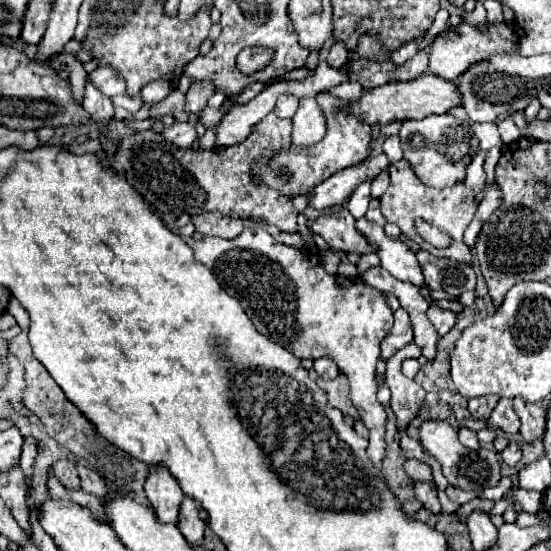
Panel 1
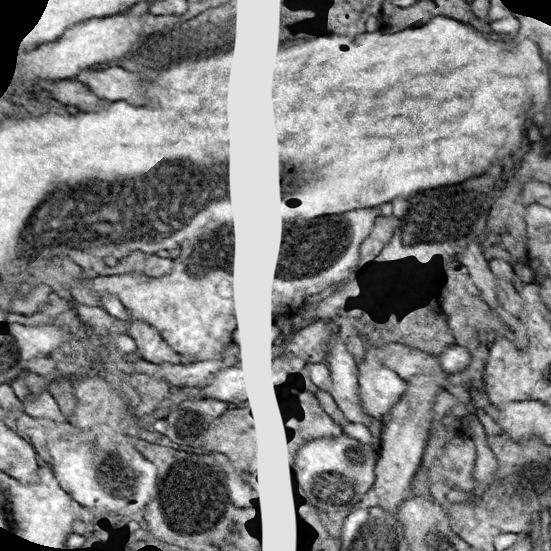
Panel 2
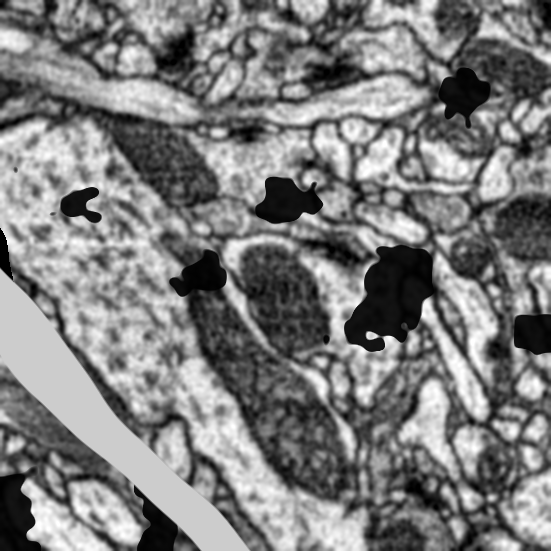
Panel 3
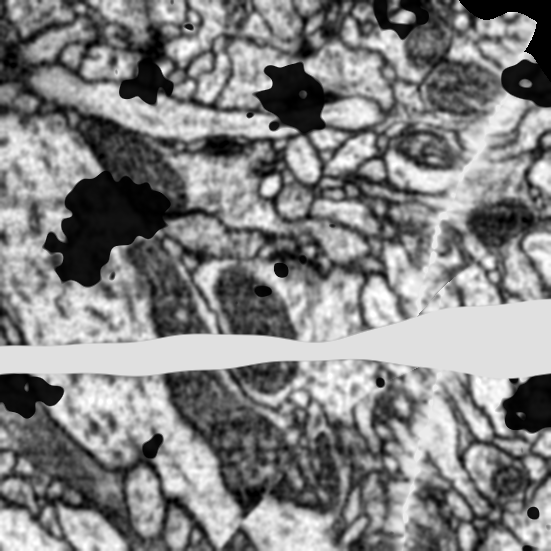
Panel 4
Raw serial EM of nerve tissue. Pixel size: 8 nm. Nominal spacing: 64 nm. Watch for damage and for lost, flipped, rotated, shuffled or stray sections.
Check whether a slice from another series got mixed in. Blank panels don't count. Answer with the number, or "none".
none

